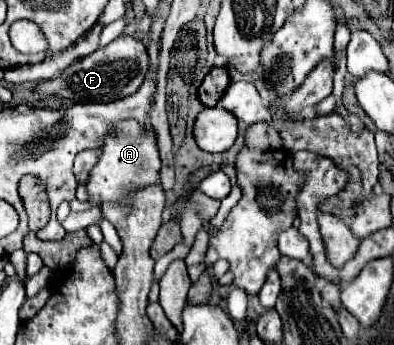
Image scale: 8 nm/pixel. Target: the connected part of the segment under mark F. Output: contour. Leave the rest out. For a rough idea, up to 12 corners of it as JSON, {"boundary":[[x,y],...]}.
{"boundary":[[123,34],[35,90],[71,102],[137,92],[145,44]]}

